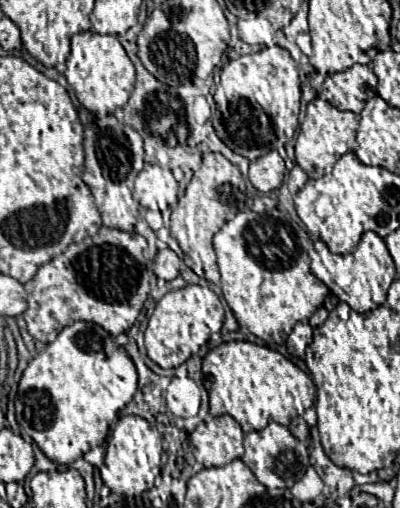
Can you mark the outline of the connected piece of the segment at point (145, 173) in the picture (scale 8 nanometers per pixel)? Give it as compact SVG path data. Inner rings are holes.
M145 164L135 180L133 198L141 206L149 210L159 210L167 218L177 206L177 180L173 178L169 168Z

